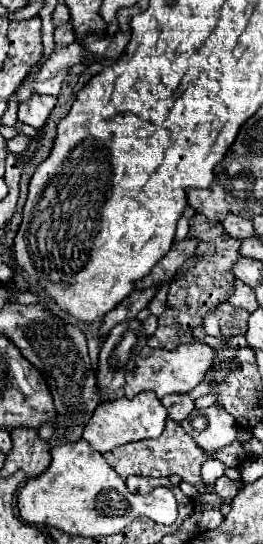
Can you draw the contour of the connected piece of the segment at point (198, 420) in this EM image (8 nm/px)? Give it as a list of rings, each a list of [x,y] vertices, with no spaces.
[[[218,403],[206,409],[192,409],[182,427],[206,453],[214,453],[236,439],[236,419]]]

